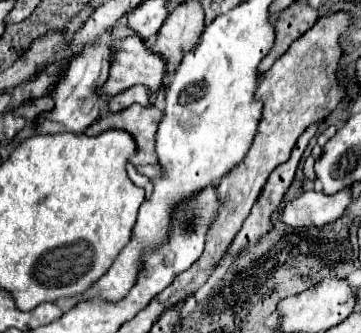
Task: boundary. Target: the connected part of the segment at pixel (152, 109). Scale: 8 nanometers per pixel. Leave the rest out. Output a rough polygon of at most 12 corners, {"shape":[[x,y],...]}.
{"shape":[[130,105],[98,119],[84,133],[122,129],[134,135],[132,165],[158,167],[154,137],[162,109]]}

